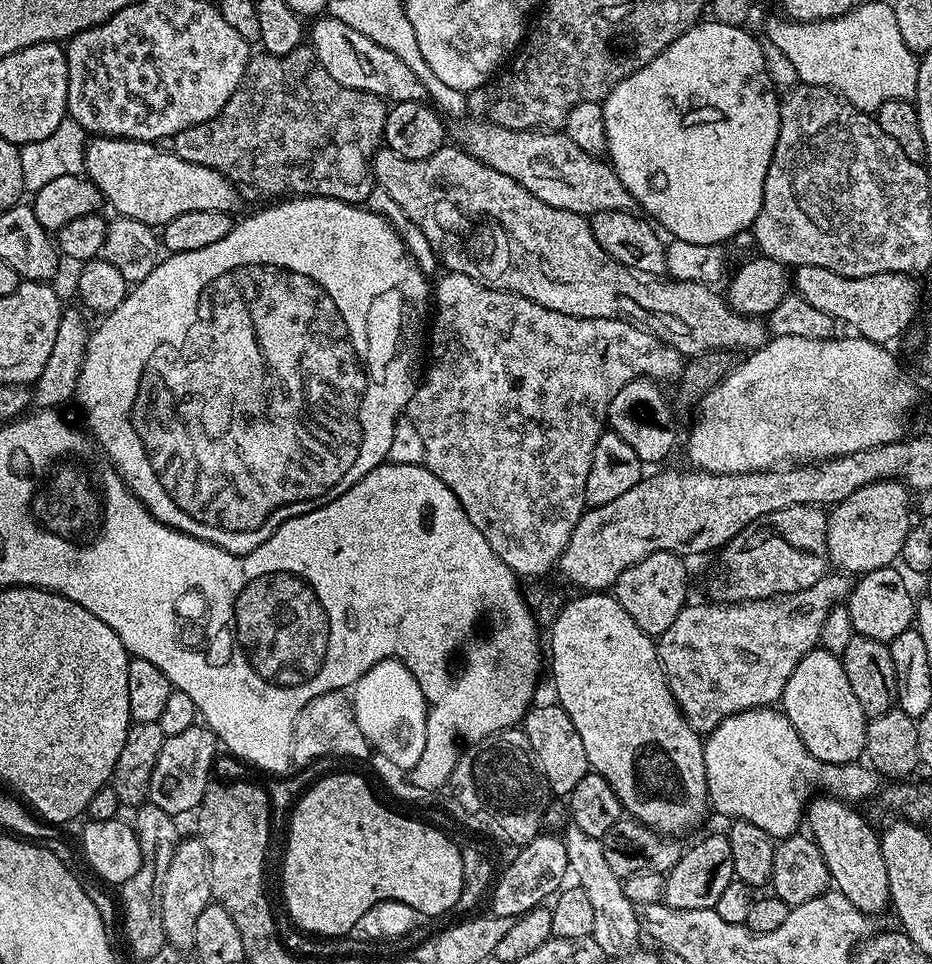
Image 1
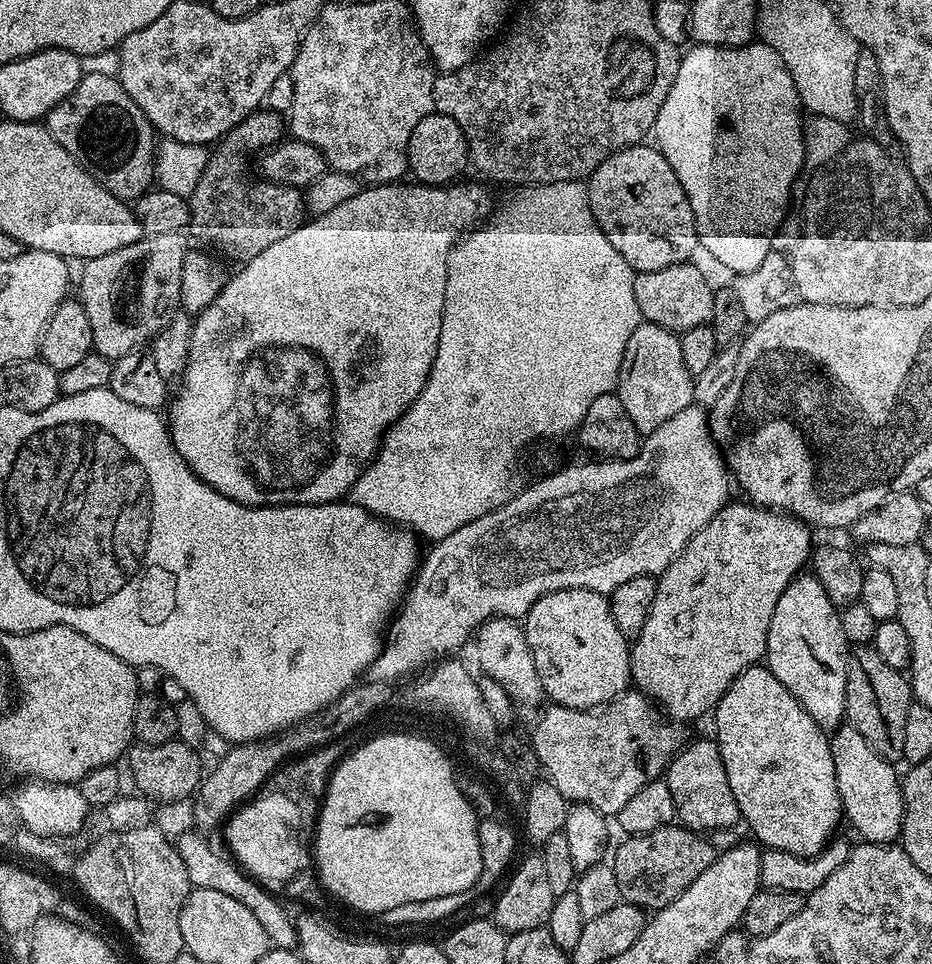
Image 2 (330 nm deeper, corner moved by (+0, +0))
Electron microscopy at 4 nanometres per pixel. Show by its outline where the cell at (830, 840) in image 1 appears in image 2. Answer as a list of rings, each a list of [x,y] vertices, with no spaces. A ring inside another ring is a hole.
[[[753,666],[739,672],[716,703],[714,715],[714,739],[722,754],[722,766],[726,766],[726,778],[730,782],[730,790],[734,790],[734,802],[738,802],[743,823],[752,827],[753,834],[757,836],[755,839],[764,848],[786,850],[795,856],[818,856],[832,843],[837,835],[836,827],[840,820],[842,824],[844,816],[838,782],[834,778],[829,733],[819,728],[814,718],[802,710],[794,694],[774,678],[767,666]]]

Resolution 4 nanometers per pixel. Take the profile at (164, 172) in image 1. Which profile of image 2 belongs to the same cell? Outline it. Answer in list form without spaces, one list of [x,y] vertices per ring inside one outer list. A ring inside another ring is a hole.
[[[104,72],[81,75],[72,93],[49,110],[46,127],[49,134],[118,199],[134,202],[153,187],[157,137],[144,111],[126,94],[115,75],[107,76]]]

